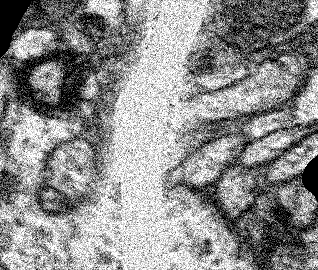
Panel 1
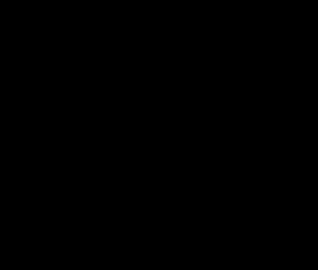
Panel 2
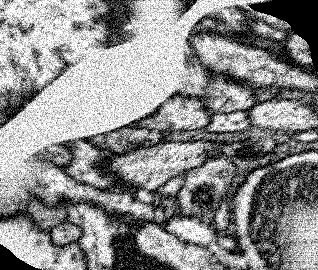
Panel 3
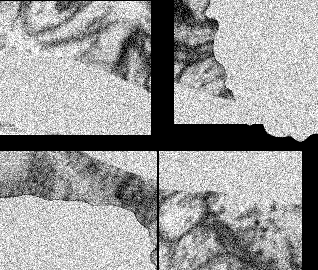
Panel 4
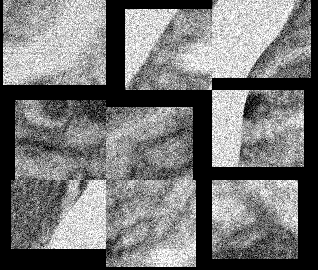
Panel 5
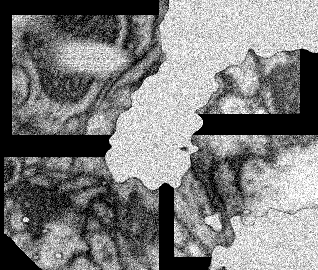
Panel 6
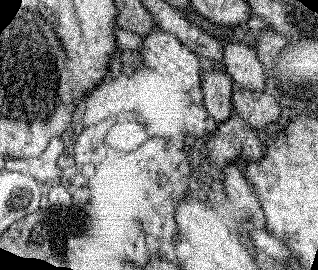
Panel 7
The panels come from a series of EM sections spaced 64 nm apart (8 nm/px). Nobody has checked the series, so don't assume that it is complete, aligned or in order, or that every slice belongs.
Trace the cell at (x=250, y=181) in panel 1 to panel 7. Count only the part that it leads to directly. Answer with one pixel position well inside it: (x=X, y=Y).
(x=258, y=108)

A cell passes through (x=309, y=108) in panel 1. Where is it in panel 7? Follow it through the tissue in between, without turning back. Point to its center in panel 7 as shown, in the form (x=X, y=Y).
(x=178, y=67)

